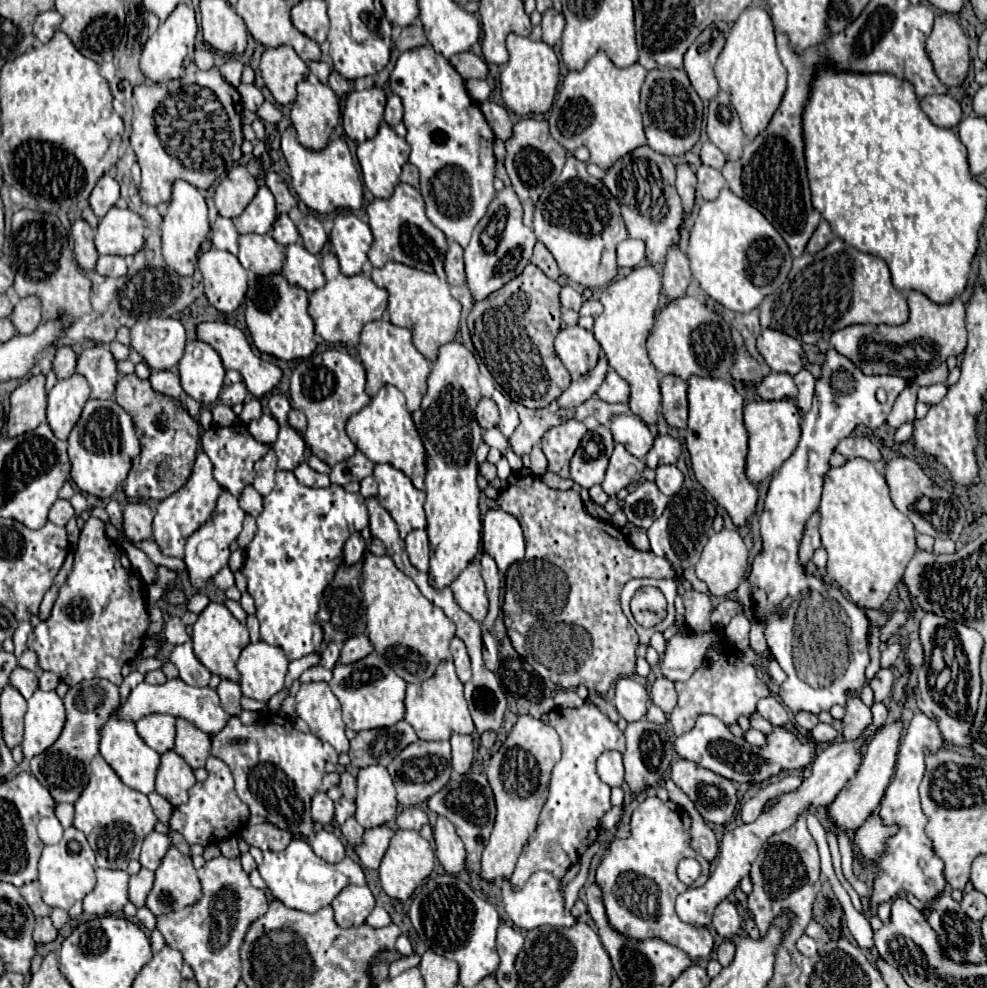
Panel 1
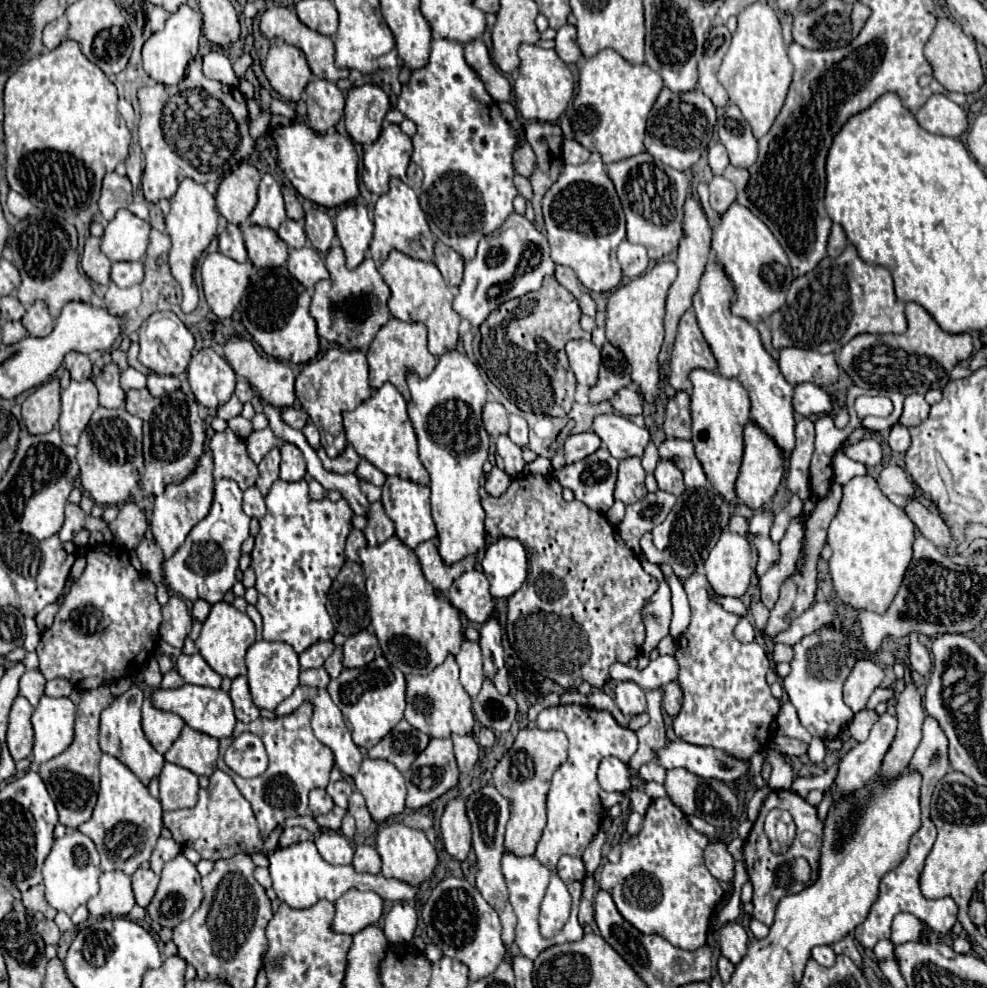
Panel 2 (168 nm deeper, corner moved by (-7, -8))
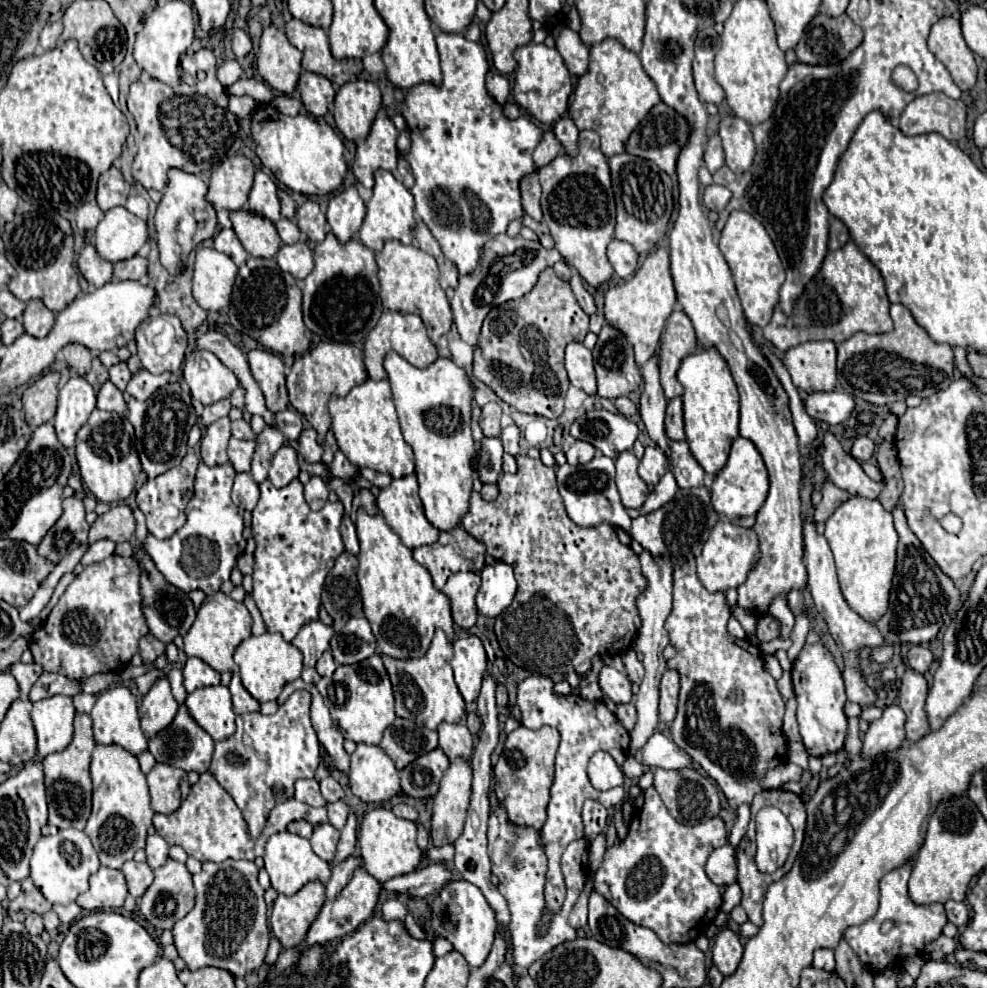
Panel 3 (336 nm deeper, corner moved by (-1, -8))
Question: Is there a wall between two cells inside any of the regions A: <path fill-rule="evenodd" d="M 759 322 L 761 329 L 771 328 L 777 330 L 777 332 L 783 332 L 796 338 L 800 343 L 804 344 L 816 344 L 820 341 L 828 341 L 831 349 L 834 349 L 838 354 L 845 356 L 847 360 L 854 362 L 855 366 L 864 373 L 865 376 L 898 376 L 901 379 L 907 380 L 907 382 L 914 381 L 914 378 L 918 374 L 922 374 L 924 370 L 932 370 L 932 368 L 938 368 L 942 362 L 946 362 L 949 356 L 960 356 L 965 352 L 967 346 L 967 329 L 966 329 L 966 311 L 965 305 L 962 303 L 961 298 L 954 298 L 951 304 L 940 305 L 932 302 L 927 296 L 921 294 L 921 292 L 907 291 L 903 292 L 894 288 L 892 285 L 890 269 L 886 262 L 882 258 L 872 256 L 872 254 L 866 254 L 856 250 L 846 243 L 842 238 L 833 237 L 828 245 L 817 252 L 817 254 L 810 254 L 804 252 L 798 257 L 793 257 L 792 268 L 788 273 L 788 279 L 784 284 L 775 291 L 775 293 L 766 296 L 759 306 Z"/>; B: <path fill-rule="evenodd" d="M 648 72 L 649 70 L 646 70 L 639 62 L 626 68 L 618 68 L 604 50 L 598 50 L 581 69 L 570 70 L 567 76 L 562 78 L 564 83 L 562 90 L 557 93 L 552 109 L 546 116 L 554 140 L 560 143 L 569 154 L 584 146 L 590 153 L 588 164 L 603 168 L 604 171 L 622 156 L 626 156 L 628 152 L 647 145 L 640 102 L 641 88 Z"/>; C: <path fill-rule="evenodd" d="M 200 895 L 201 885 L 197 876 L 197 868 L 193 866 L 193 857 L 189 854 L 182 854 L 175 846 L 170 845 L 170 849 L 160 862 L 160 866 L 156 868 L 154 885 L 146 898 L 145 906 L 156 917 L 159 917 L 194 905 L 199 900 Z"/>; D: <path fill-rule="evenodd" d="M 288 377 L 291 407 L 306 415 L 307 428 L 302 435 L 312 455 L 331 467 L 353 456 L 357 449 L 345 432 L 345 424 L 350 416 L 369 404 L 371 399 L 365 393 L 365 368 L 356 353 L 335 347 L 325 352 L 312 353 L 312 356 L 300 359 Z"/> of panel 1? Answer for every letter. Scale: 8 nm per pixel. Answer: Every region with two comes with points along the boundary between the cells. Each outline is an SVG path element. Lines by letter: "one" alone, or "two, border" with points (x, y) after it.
A: two, border (905, 292), (909, 312), (905, 322), (897, 325), (854, 323), (835, 331), (828, 341)
B: one
C: one
D: one

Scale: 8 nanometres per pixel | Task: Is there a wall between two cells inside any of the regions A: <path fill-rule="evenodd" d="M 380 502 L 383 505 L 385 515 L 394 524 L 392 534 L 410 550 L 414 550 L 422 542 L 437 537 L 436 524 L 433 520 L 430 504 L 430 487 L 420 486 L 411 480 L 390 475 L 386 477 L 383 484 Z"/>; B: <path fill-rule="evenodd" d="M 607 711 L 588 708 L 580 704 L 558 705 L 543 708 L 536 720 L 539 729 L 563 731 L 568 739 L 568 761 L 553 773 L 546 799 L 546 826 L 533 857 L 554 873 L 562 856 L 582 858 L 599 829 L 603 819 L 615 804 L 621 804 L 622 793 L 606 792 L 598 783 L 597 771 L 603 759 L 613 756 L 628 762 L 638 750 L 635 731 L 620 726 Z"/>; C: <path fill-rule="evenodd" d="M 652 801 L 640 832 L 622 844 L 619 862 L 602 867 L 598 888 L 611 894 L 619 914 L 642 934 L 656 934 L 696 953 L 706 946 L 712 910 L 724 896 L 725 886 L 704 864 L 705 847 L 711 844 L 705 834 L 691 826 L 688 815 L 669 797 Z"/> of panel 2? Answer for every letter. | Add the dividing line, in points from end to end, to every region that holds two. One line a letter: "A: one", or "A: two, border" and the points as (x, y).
A: one
B: one
C: one

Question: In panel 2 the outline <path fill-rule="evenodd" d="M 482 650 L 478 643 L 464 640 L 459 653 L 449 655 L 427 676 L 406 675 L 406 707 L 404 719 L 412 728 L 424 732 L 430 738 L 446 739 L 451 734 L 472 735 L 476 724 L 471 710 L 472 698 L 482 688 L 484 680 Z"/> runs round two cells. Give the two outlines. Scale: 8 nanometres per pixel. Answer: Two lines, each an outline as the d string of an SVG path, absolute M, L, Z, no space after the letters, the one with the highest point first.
M464 640L454 657L459 666L461 685L469 697L475 698L482 688L485 675L481 647L476 642Z
M449 655L427 676L406 675L406 707L404 719L412 728L430 738L446 739L451 734L472 735L476 724L471 710L472 698L461 685L459 666L454 655Z

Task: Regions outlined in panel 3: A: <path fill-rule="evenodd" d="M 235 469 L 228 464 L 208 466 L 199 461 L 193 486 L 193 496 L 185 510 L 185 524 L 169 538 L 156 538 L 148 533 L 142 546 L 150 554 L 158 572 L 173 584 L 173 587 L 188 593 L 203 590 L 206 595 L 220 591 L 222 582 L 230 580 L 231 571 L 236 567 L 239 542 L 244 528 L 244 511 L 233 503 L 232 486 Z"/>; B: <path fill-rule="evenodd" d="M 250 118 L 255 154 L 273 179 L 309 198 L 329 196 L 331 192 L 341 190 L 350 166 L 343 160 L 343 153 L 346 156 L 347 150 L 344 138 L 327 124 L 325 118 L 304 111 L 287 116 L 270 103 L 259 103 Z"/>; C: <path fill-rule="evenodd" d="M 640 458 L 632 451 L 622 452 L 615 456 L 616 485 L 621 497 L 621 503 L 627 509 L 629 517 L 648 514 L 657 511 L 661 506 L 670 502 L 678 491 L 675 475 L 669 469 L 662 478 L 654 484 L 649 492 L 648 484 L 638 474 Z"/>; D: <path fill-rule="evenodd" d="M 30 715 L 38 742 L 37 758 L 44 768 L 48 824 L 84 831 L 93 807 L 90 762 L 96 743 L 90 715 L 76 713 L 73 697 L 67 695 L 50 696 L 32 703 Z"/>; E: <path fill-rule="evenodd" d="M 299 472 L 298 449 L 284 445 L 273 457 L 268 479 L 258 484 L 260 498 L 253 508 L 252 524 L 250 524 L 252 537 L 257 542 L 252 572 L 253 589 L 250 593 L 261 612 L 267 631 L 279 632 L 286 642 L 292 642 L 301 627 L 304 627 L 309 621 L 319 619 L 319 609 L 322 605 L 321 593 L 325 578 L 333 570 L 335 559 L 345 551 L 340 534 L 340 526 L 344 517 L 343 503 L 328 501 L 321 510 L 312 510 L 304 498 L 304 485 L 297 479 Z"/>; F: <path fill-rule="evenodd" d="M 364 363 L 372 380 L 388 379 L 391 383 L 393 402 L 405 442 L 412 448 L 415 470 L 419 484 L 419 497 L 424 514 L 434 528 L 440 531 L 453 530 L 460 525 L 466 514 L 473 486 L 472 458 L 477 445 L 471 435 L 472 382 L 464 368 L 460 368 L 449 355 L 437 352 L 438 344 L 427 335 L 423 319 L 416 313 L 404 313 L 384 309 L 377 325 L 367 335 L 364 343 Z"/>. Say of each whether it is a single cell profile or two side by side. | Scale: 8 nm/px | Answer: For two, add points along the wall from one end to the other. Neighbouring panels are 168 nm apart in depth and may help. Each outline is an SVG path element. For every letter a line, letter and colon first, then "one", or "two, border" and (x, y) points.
A: one
B: one
C: two, border (650, 492), (640, 507), (626, 508)
D: two, border (76, 713), (73, 719), (73, 735), (68, 744), (59, 751), (47, 754), (41, 760)
E: two, border (267, 479), (276, 487), (282, 487), (293, 478), (296, 479)
F: two, border (439, 354), (431, 363), (419, 368), (391, 349), (382, 361), (386, 378)

